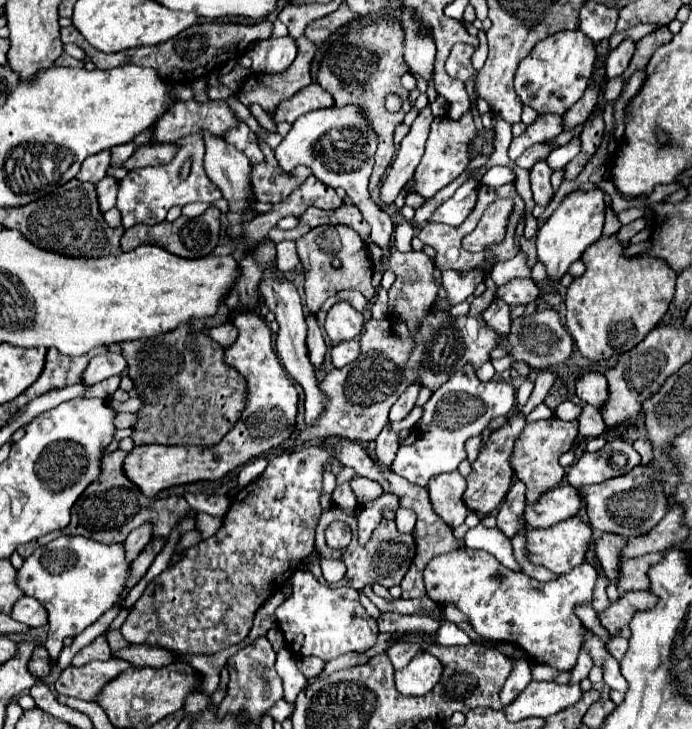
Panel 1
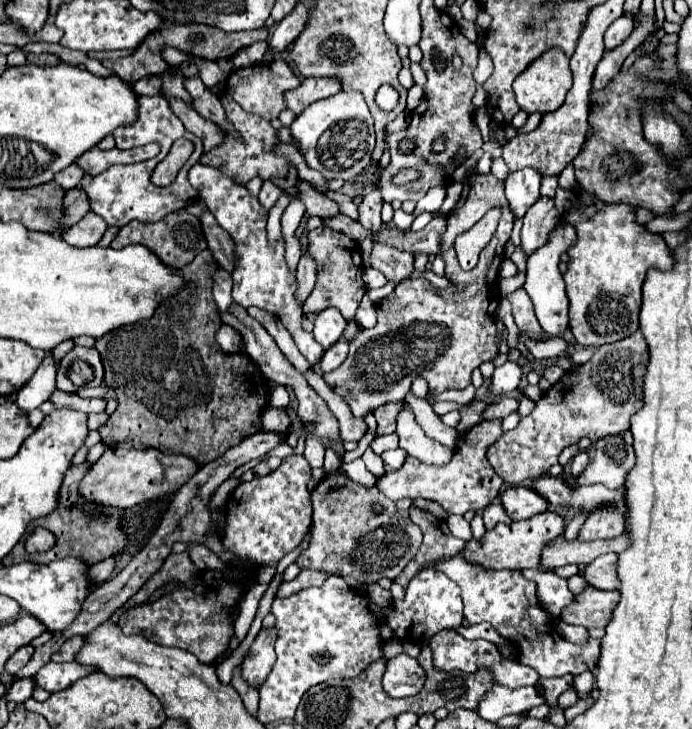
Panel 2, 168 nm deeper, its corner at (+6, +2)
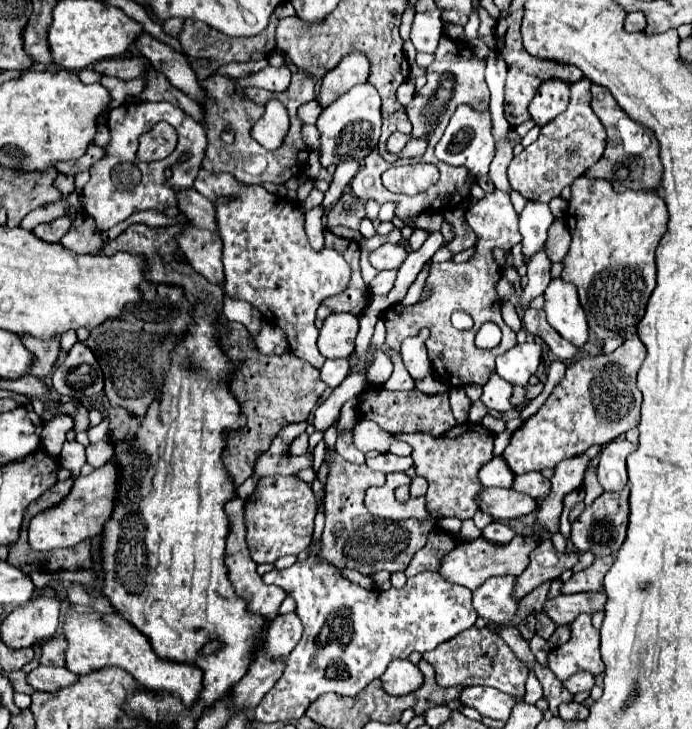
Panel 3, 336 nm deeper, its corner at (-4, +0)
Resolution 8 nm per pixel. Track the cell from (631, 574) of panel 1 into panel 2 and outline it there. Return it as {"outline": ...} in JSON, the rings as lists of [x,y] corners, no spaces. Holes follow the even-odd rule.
{"outline":[[[605,553],[585,567],[583,579],[595,589],[617,589],[617,553]]]}

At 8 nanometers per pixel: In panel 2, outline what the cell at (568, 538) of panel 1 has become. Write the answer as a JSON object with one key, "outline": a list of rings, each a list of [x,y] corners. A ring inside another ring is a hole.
{"outline":[[[539,513],[537,517],[525,521],[513,521],[511,525],[497,525],[493,531],[487,531],[481,539],[471,539],[463,547],[463,559],[471,561],[471,565],[479,565],[483,569],[529,569],[537,567],[541,559],[541,549],[563,535],[563,517],[555,513]]]}

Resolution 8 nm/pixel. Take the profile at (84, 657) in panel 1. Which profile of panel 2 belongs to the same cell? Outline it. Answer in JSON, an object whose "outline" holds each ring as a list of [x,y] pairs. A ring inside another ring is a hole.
{"outline":[[[73,635],[71,639],[67,639],[67,641],[61,645],[61,649],[59,649],[57,653],[53,653],[51,661],[55,661],[55,663],[73,661],[73,659],[75,659],[75,653],[81,649],[81,645],[83,645],[83,637],[79,637],[79,635]]]}

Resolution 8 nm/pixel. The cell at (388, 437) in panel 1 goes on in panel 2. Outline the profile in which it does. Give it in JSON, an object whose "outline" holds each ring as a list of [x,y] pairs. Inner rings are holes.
{"outline":[[[399,401],[399,403],[385,403],[373,411],[373,415],[377,419],[377,435],[387,435],[387,433],[395,431],[397,413],[403,407],[405,407],[405,401]]]}

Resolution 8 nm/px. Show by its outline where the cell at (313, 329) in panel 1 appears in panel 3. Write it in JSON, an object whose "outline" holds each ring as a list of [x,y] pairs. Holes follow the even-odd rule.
{"outline":[[[319,205],[319,207],[313,207],[311,211],[307,211],[305,215],[305,233],[307,233],[307,241],[309,245],[315,249],[315,251],[321,251],[325,245],[323,245],[323,217],[325,209]]]}

